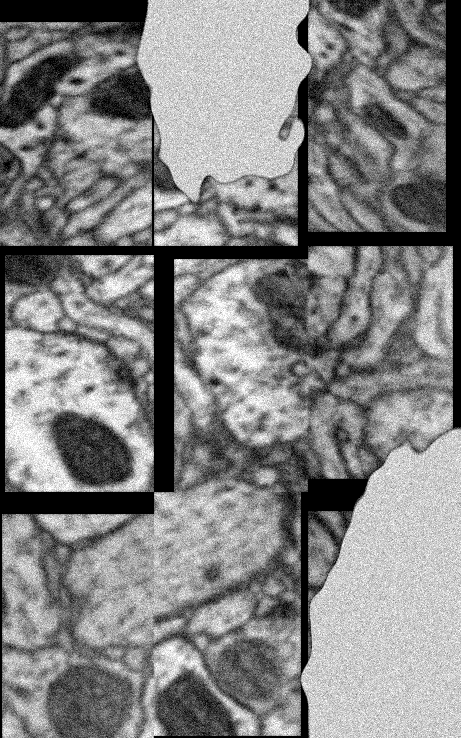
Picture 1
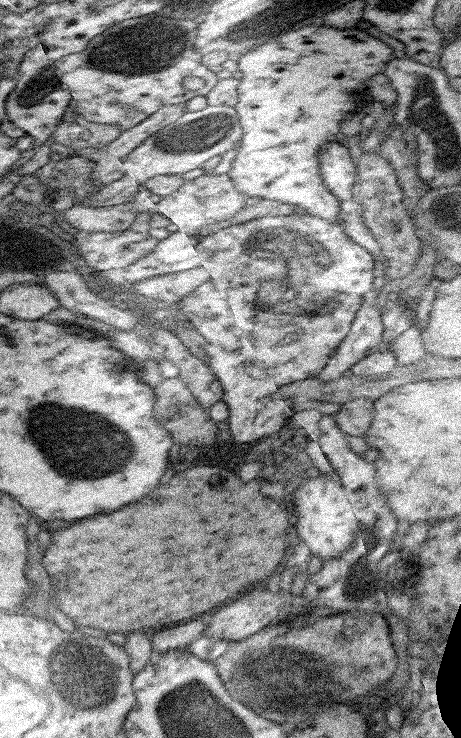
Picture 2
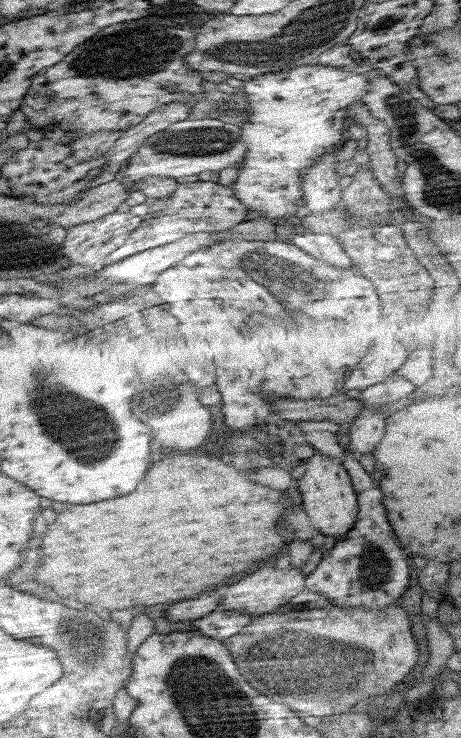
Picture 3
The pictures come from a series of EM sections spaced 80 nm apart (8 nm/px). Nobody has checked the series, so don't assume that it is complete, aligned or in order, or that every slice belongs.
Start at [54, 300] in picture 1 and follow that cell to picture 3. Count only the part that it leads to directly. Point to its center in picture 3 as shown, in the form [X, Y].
[21, 309]

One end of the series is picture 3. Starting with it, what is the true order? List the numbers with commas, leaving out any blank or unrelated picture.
3, 2, 1

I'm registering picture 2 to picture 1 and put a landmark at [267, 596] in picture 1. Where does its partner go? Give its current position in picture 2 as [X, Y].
[280, 603]

